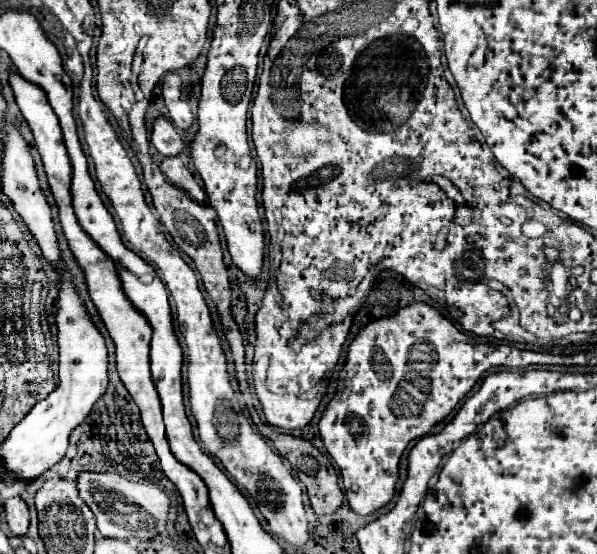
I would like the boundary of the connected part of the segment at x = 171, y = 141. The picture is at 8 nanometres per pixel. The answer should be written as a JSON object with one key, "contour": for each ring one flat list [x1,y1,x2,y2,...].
{"contour":[[165,115,155,117,151,143,163,157,177,157,185,149,176,127,173,127,173,123]]}

